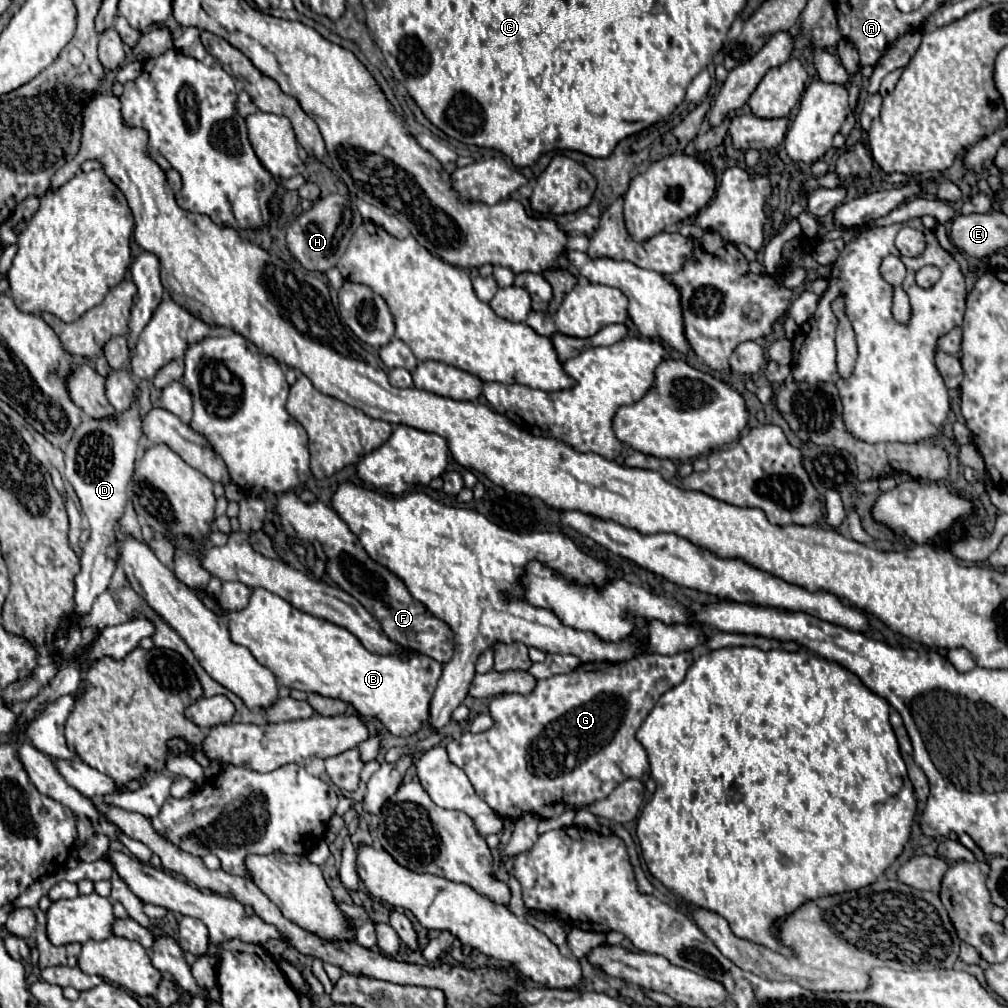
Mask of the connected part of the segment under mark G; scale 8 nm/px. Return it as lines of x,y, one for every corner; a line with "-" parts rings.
679,652
679,654
673,654
673,656
641,654
641,656
635,656
629,662
619,662
619,664
613,664
613,662
597,662
597,664
595,662
587,662
587,664
581,664
579,668
575,668
569,674
561,674
561,676
551,676
547,680
539,680
529,694
499,694
499,696
493,696
493,700
489,702
489,716
493,718
493,726
487,732
481,732
481,734
465,732
459,740
451,738
451,744
447,740
449,760
453,760
453,764
457,764
459,768
465,770
465,774
469,776
469,780
471,780
471,784
475,788
475,792
479,794
479,798
485,800
503,818
519,818
519,816
523,816
527,812
533,812
533,814
537,814
541,818
557,818
569,808
579,808
583,804
591,804
595,800
603,800
615,790
617,784
625,782
627,778
641,778
649,770
647,752
637,742
635,732
639,730
639,726
643,724
647,714
653,710
653,706
657,704
659,696
663,692
667,692
669,688
677,686
685,678
685,672
691,666
691,662
693,662
693,654
691,652

